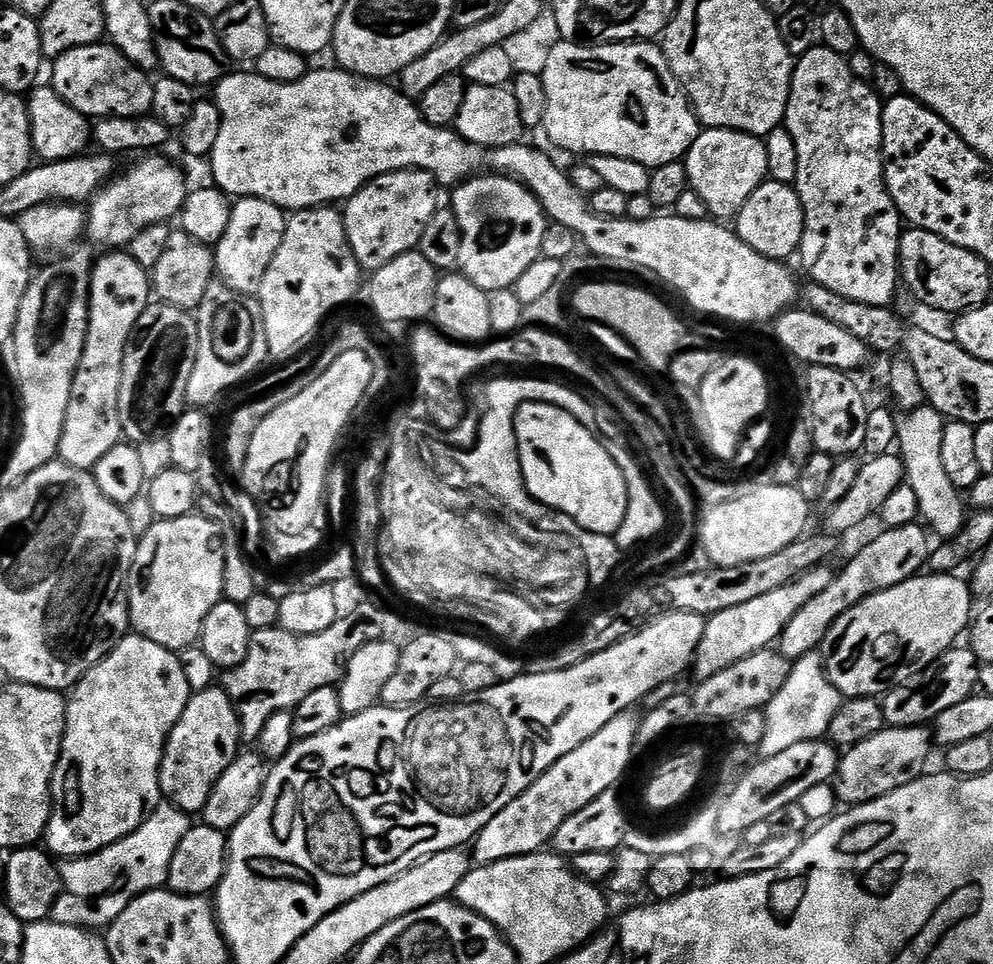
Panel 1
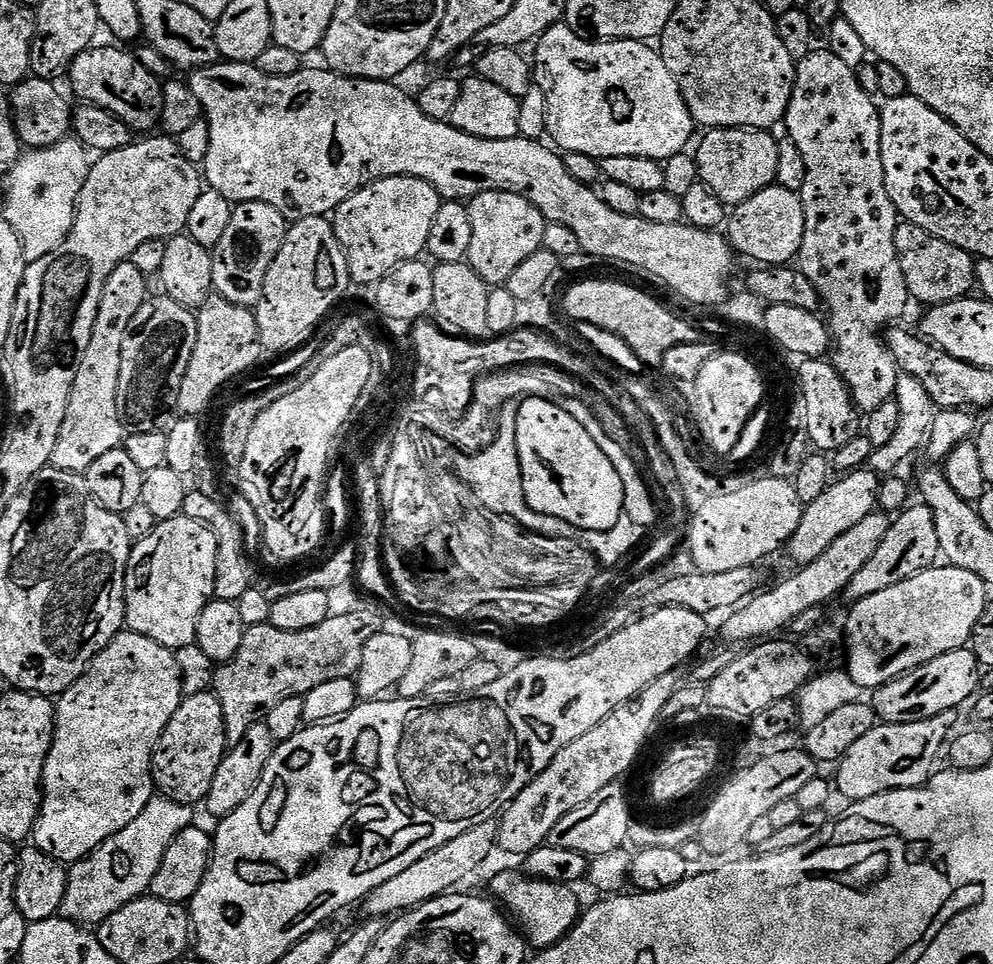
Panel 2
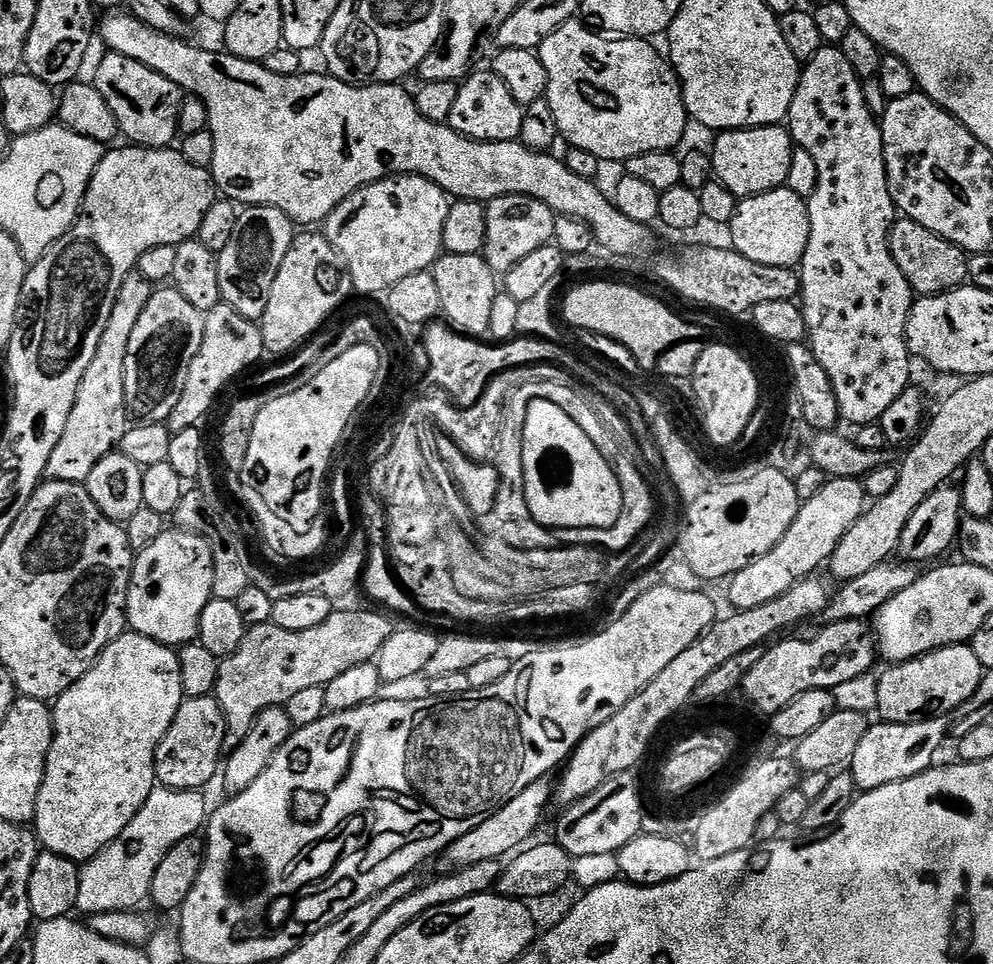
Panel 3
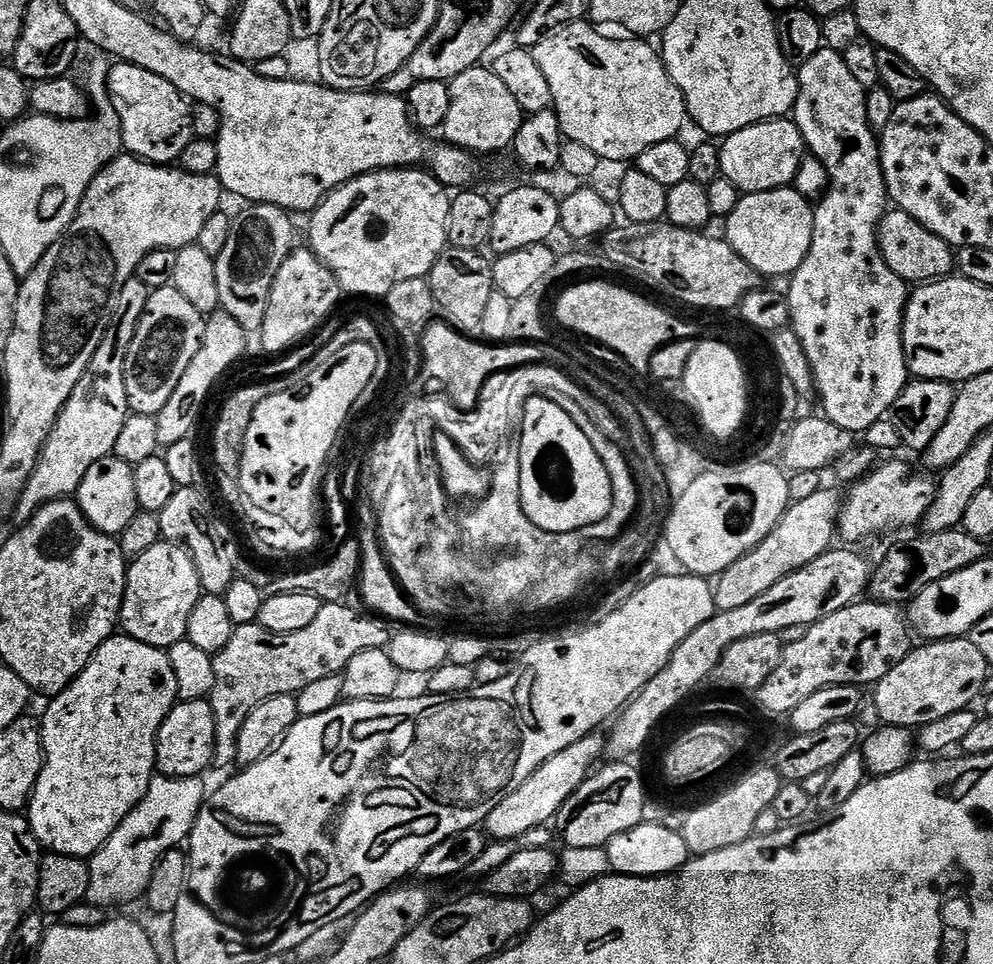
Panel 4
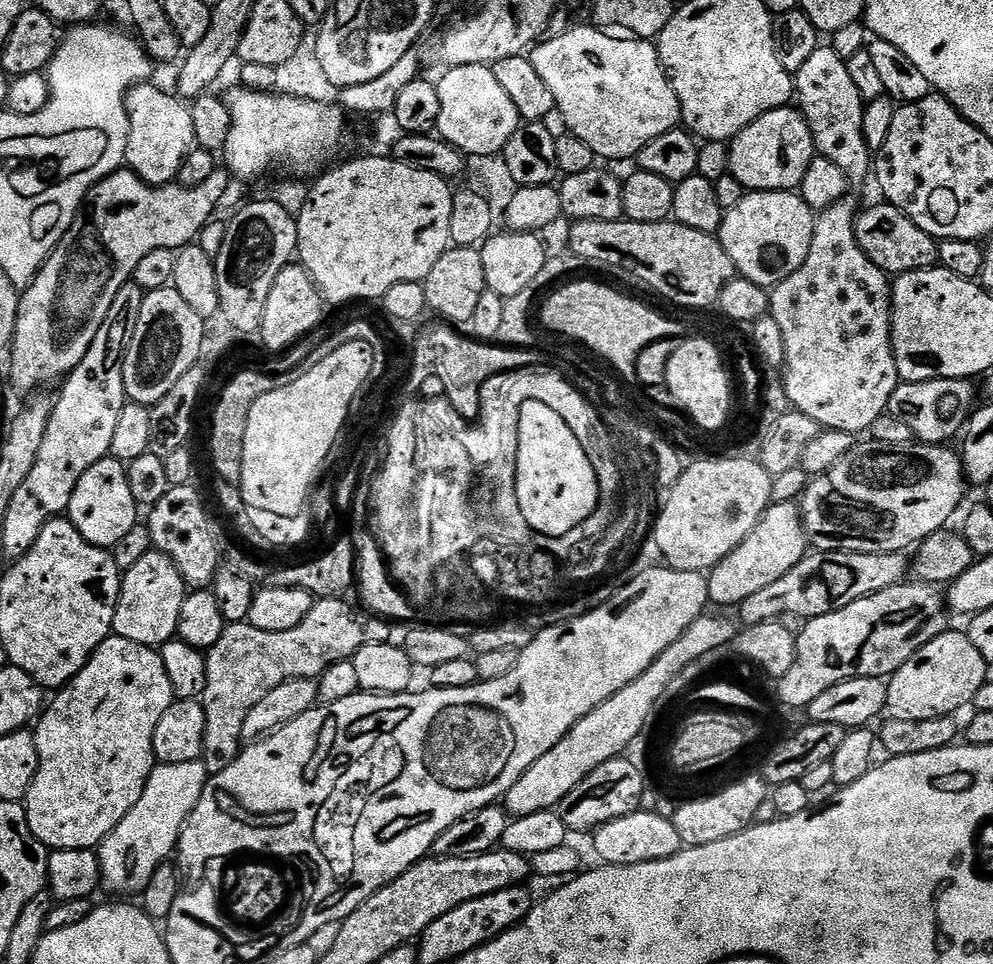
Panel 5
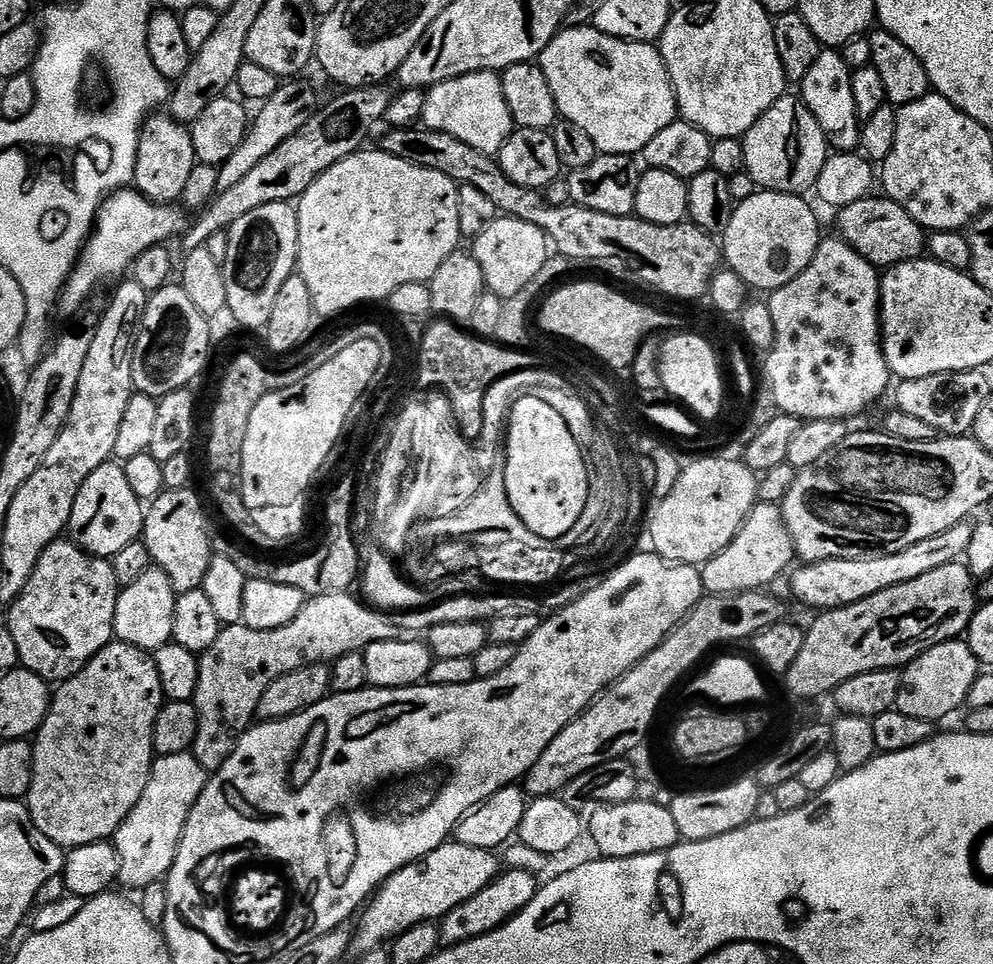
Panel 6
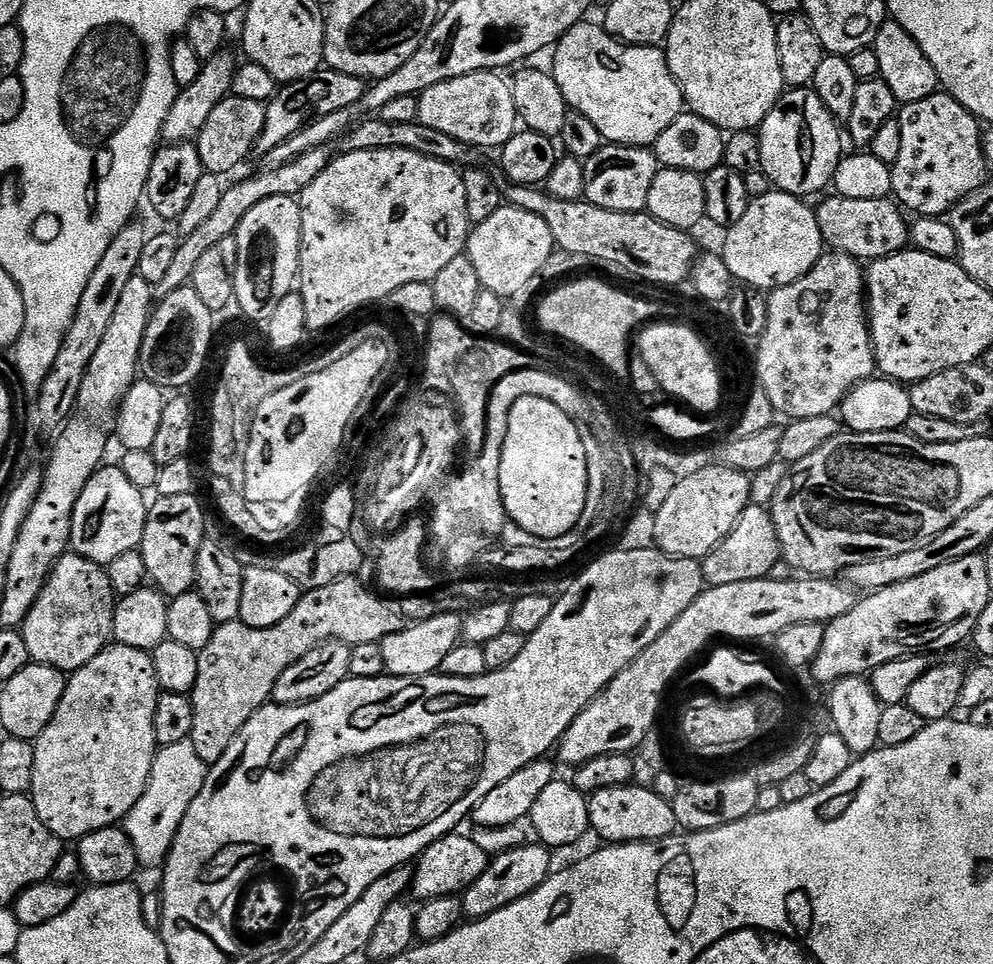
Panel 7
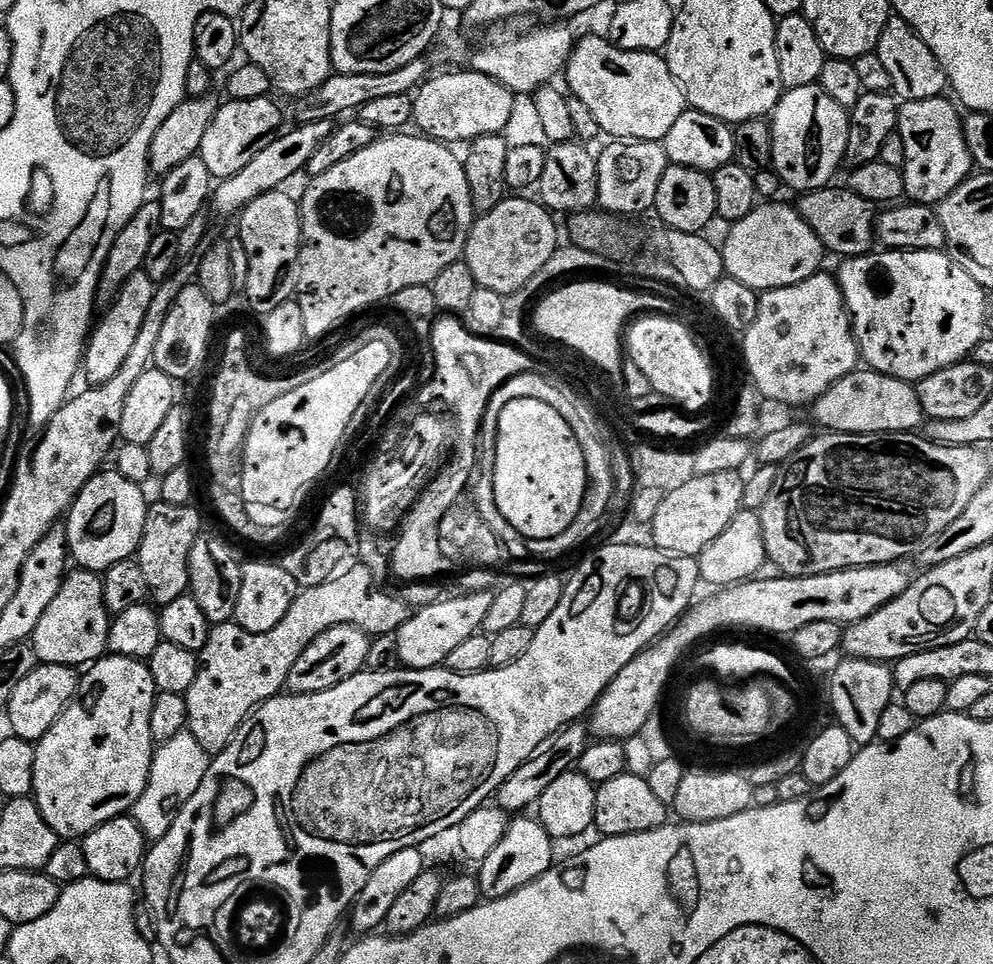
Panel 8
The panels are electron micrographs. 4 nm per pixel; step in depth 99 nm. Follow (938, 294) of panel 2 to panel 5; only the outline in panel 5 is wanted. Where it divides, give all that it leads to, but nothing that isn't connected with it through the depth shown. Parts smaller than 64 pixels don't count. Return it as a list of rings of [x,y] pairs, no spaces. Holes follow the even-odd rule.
[[[879,202],[856,217],[856,237],[862,250],[878,266],[889,274],[913,272],[923,268],[937,267],[940,258],[940,245],[936,237],[926,234],[922,226],[918,226],[902,210],[893,204]]]

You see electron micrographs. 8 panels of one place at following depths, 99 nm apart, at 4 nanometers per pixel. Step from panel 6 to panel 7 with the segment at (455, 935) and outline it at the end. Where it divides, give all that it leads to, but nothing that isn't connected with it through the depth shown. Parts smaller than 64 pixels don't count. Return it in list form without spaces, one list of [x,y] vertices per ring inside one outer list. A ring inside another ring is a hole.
[[[527,842],[489,859],[488,869],[473,885],[462,893],[464,916],[469,921],[481,920],[531,894],[539,884],[546,882],[550,872],[552,852],[539,842]]]

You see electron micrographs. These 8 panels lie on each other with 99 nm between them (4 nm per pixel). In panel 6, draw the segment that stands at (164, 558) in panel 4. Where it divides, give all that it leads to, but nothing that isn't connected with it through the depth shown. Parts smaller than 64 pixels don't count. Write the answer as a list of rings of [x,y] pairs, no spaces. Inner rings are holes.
[[[155,566],[146,570],[138,582],[123,585],[118,606],[114,610],[114,636],[119,643],[155,654],[162,646],[173,643],[174,612],[178,593],[162,569]]]

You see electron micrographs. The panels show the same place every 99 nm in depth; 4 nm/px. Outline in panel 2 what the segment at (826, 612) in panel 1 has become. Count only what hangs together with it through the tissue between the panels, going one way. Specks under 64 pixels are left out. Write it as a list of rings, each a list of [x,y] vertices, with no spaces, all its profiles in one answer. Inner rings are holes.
[[[917,503],[917,508],[904,508],[889,523],[886,538],[882,538],[882,546],[874,552],[874,558],[850,578],[846,589],[849,601],[855,602],[862,598],[870,598],[870,594],[878,594],[878,590],[890,590],[890,586],[898,586],[898,582],[906,582],[906,578],[914,578],[920,572],[933,567],[941,559],[938,526],[934,522],[934,514],[927,504]]]

